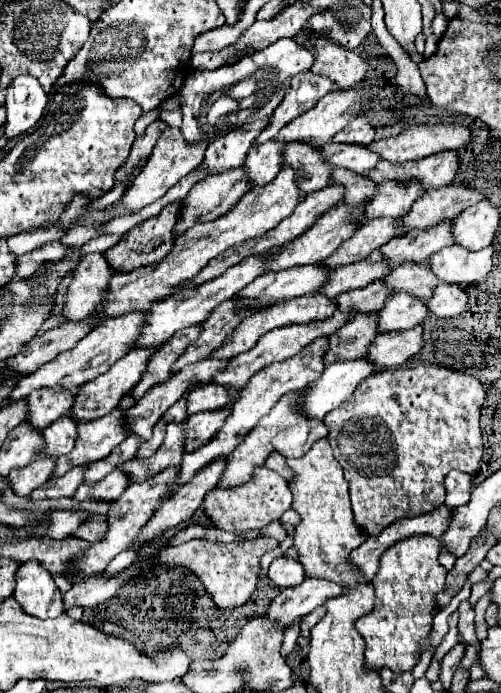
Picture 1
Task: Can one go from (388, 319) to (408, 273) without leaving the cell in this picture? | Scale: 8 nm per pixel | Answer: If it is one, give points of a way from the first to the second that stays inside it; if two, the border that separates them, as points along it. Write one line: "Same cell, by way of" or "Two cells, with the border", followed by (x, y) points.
Two cells, with the border (392, 295), (394, 293), (399, 293), (400, 291), (405, 291), (406, 293), (412, 294), (415, 298), (426, 301)

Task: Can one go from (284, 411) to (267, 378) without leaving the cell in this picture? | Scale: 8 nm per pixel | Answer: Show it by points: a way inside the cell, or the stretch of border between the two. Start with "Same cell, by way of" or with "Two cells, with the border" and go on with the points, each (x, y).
Two cells, with the border (226, 458), (233, 453), (233, 450), (237, 449), (242, 439), (245, 439), (245, 436), (261, 421), (261, 418), (269, 414), (285, 394), (306, 389)

